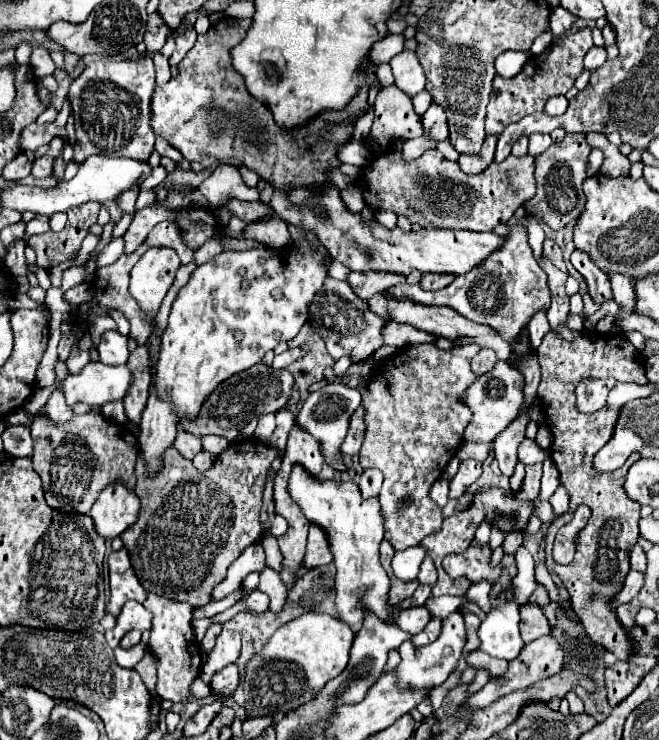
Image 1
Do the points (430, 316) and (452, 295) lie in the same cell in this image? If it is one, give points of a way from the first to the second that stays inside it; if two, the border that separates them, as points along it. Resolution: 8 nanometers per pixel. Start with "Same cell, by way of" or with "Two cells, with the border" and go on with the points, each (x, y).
Two cells, with the border (394, 301), (401, 298), (410, 298), (416, 303), (422, 303), (422, 305), (451, 307), (460, 315), (466, 317), (466, 319), (481, 323)

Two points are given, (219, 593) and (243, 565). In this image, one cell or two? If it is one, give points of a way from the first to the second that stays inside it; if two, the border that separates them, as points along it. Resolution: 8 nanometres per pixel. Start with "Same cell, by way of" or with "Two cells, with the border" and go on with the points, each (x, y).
Same cell, by way of (232, 581)

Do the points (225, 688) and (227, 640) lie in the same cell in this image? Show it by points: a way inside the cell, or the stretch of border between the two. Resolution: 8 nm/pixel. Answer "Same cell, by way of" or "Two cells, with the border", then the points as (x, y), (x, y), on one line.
Two cells, with the border (209, 684), (214, 673), (221, 671), (222, 669), (224, 669), (224, 667), (227, 667), (228, 665), (236, 664)

